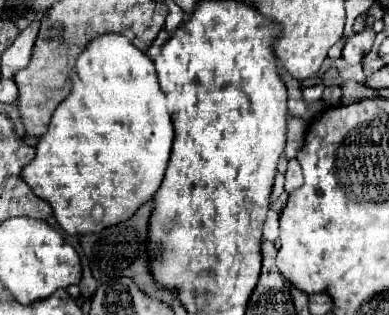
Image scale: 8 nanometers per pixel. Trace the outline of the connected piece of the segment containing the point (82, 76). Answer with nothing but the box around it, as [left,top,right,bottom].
[22,34,174,234]

